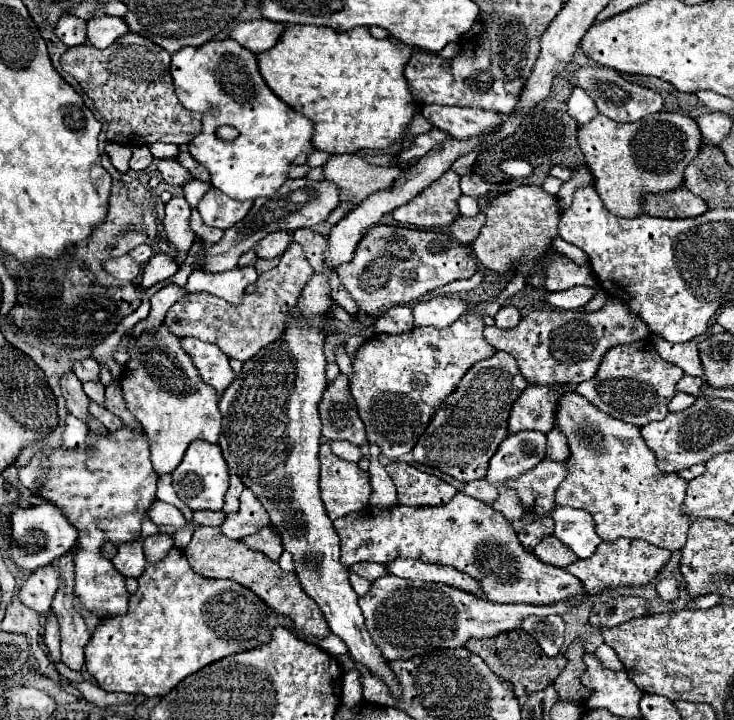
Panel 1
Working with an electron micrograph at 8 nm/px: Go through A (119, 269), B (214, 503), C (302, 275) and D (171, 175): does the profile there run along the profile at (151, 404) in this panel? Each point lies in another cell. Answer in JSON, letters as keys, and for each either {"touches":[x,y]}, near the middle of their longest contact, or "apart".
{"A":"apart","B":{"touches":[187,448]},"C":{"touches":[170,331]},"D":"apart"}

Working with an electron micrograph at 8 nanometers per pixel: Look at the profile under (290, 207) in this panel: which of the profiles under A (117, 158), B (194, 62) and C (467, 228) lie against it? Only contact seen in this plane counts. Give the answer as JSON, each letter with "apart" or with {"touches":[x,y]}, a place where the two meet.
{"A":"apart","B":{"touches":[273,194]},"C":"apart"}

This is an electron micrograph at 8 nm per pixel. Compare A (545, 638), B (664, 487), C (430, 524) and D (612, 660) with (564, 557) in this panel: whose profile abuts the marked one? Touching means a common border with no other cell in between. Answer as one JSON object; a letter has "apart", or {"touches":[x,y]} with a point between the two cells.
{"A":"apart","B":"apart","C":{"touches":[547,563]},"D":"apart"}

